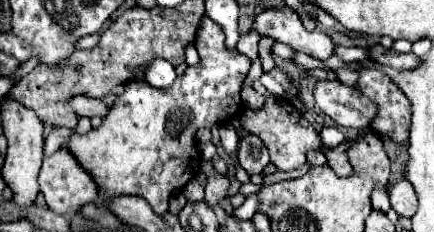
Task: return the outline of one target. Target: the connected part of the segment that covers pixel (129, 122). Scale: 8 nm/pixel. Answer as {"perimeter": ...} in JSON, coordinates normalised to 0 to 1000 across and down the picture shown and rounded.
{"perimeter":[[[472,69],[449,172],[449,207],[463,241],[454,284],[431,284],[426,328],[408,336],[385,388],[353,379],[334,345],[302,345],[224,560],[205,560],[191,586],[177,569],[164,578],[150,638],[164,647],[187,724],[228,793],[233,871],[274,836],[325,845],[348,879],[362,931],[376,931],[394,836],[417,828],[431,784],[459,750],[463,672],[449,569],[528,526],[560,483],[551,397],[578,259],[546,216],[523,216],[514,172],[518,147],[509,112]]]}

